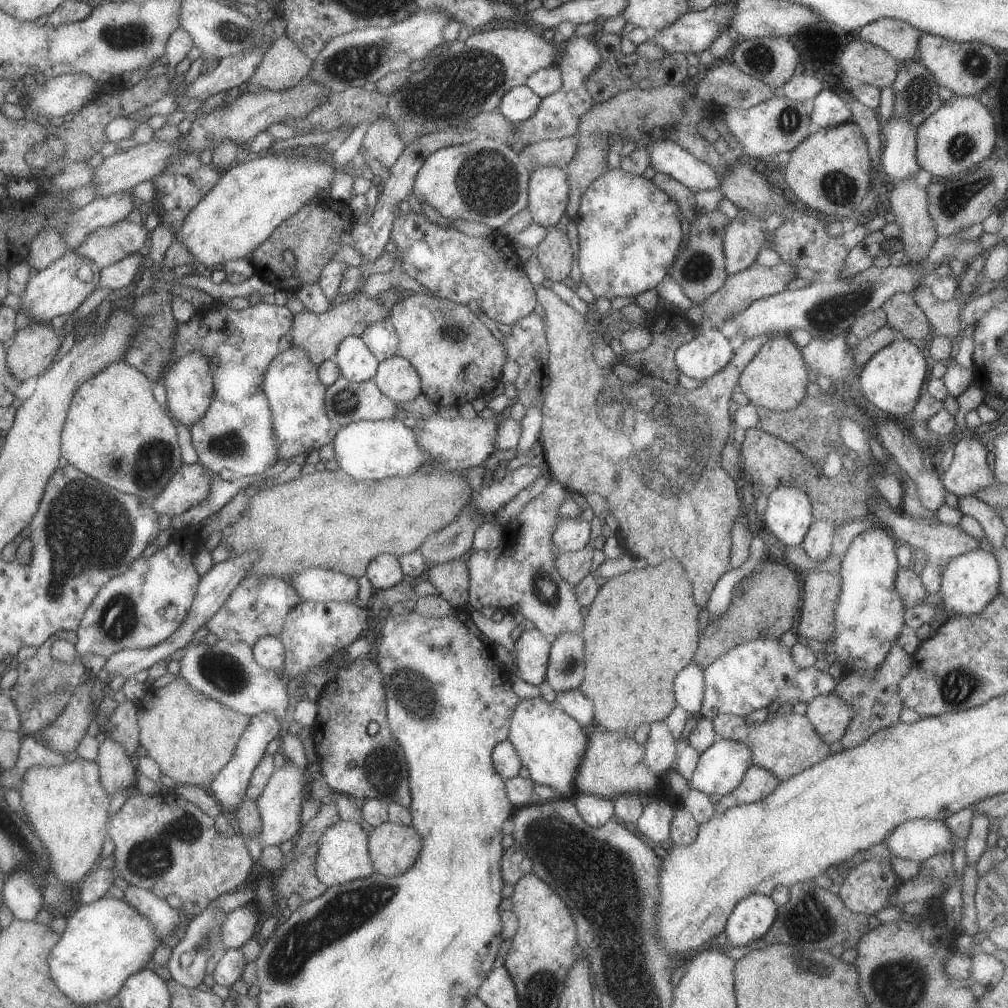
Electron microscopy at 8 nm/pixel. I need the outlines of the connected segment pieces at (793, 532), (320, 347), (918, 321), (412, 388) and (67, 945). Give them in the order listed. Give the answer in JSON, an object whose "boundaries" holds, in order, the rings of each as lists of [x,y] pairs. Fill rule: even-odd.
{"boundaries":[[[[794,487],[771,489],[765,506],[761,527],[767,528],[783,546],[797,546],[814,522],[809,498]]],[[[395,288],[387,292],[381,292],[381,294],[375,296],[375,298],[367,298],[367,296],[363,296],[361,292],[356,292],[353,298],[341,302],[341,304],[337,304],[334,307],[331,306],[329,310],[322,314],[316,314],[304,309],[294,315],[292,328],[289,332],[291,346],[301,348],[301,350],[307,354],[309,362],[317,367],[326,359],[334,359],[337,346],[339,346],[339,342],[341,342],[343,338],[347,336],[361,337],[363,330],[365,330],[369,324],[384,320],[385,316],[389,315],[391,306],[393,306],[397,300],[402,300],[403,298],[401,289],[395,290]]],[[[911,293],[893,294],[880,308],[886,315],[886,326],[897,330],[910,342],[927,338],[932,330],[927,316],[915,303]]],[[[398,355],[378,362],[372,382],[381,394],[397,402],[397,405],[413,400],[421,393],[420,381],[415,370],[405,358]]],[[[103,896],[90,904],[79,904],[66,917],[65,929],[59,935],[57,944],[49,950],[47,968],[49,978],[55,988],[75,1004],[93,1004],[93,1002],[107,1003],[119,993],[125,978],[135,974],[143,967],[149,967],[151,954],[161,943],[156,940],[153,926],[147,918],[143,918],[135,908],[127,905],[123,900]]]]}

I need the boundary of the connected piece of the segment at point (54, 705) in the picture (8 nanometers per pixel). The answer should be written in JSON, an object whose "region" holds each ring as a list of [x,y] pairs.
{"region":[[[60,631],[49,636],[41,646],[36,649],[35,654],[31,658],[26,658],[20,655],[14,661],[13,666],[17,670],[17,680],[10,688],[11,698],[17,701],[22,712],[20,726],[27,735],[34,736],[41,728],[47,727],[51,722],[54,722],[67,706],[72,690],[87,682],[87,670],[81,664],[80,657],[75,656],[75,660],[71,664],[60,662],[51,658],[50,647],[55,640],[65,640],[71,645],[77,642],[77,634],[72,631]]]}

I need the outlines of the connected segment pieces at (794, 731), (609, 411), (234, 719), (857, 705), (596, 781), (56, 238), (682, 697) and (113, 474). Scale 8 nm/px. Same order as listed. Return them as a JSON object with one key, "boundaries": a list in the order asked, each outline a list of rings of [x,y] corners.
{"boundaries":[[[[790,712],[787,715],[769,715],[761,723],[747,723],[743,716],[728,713],[717,714],[711,723],[718,737],[725,740],[743,742],[749,748],[751,764],[769,770],[778,781],[786,780],[817,764],[829,756],[829,745],[823,744],[805,716]]],[[[535,286],[536,302],[543,308],[544,338],[548,350],[546,363],[549,384],[542,401],[542,424],[538,442],[550,479],[559,482],[568,492],[585,495],[596,493],[605,498],[607,512],[617,520],[616,535],[620,548],[635,558],[647,560],[651,566],[663,560],[677,561],[691,586],[693,600],[704,608],[715,583],[729,570],[731,528],[735,518],[743,517],[741,496],[734,480],[719,464],[721,450],[734,427],[729,416],[729,400],[738,391],[737,382],[743,368],[757,350],[773,336],[747,338],[734,350],[733,358],[701,386],[686,390],[680,385],[669,386],[659,378],[642,376],[636,382],[621,382],[612,368],[600,368],[591,357],[591,336],[603,335],[614,328],[635,329],[621,318],[620,310],[600,314],[589,306],[587,314],[579,314],[557,294]]],[[[178,675],[163,688],[148,687],[146,696],[137,704],[136,720],[138,746],[157,764],[160,775],[203,788],[229,762],[237,738],[249,724],[249,717],[197,693]]],[[[895,640],[895,644],[889,648],[883,660],[883,664],[877,668],[877,672],[873,670],[873,674],[846,674],[840,680],[833,694],[837,694],[845,704],[849,704],[853,708],[853,718],[847,724],[845,733],[839,738],[841,748],[849,749],[864,742],[871,734],[898,724],[899,714],[904,707],[901,698],[899,698],[899,682],[909,673],[912,666],[912,656],[907,654]]],[[[594,726],[586,733],[587,746],[573,778],[573,788],[577,793],[613,800],[619,794],[647,795],[657,789],[659,776],[647,770],[643,762],[643,745],[634,742],[630,733],[604,731]]],[[[45,226],[35,234],[35,238],[31,238],[25,260],[30,268],[39,271],[61,258],[64,252],[59,232],[55,228]]],[[[690,663],[677,672],[673,680],[673,694],[676,705],[686,714],[697,713],[703,695],[703,672],[697,664]]],[[[123,360],[111,362],[87,378],[71,398],[60,435],[60,456],[79,472],[118,492],[151,502],[183,465],[175,426],[153,398],[153,382]]]]}

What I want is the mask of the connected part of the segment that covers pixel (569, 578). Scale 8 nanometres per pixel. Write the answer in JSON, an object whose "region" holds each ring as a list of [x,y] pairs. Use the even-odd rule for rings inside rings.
{"region":[[[584,547],[577,551],[557,553],[555,568],[557,568],[559,576],[571,587],[576,586],[585,576],[591,573],[593,549]]]}

